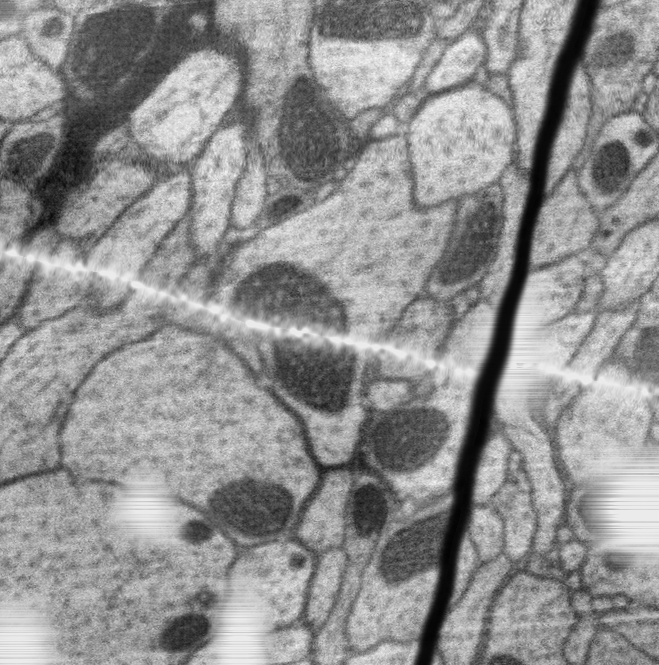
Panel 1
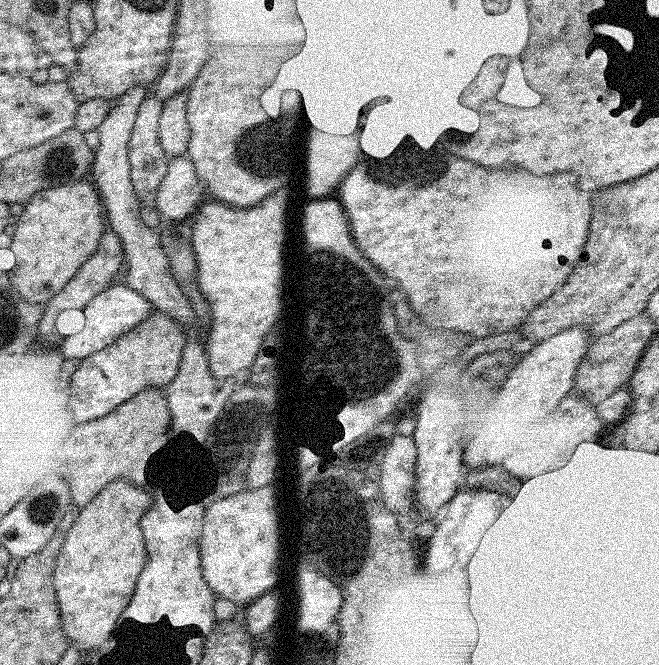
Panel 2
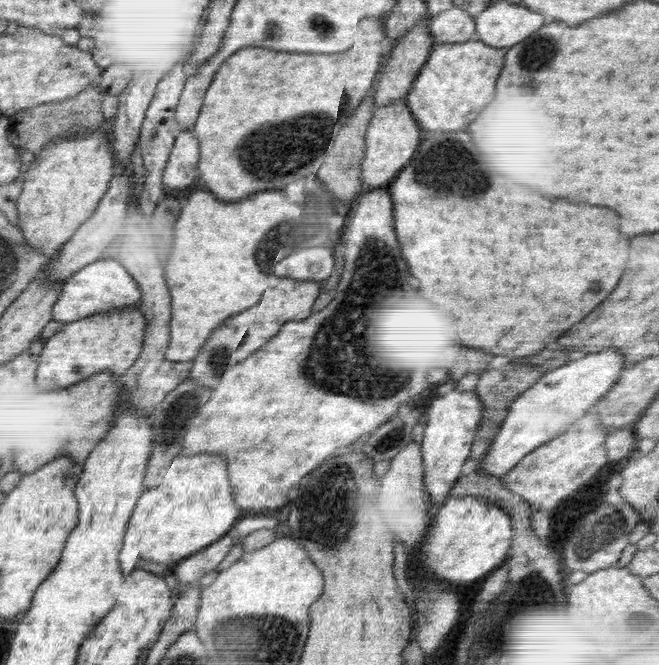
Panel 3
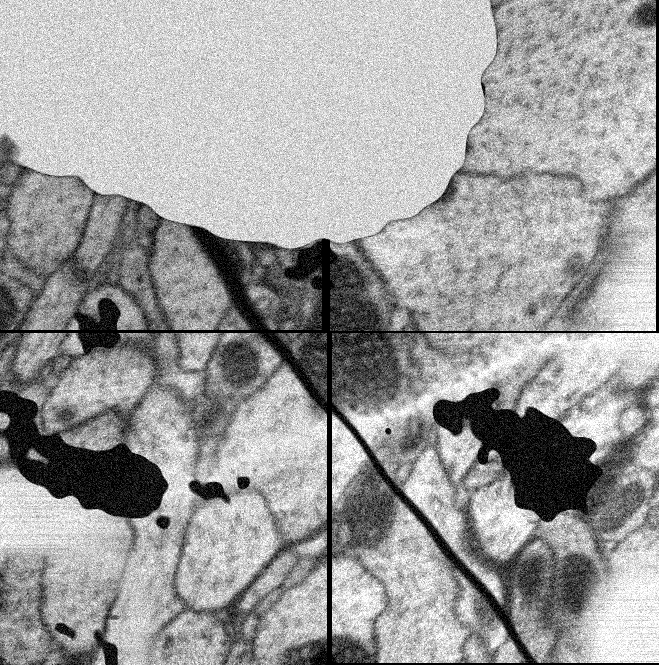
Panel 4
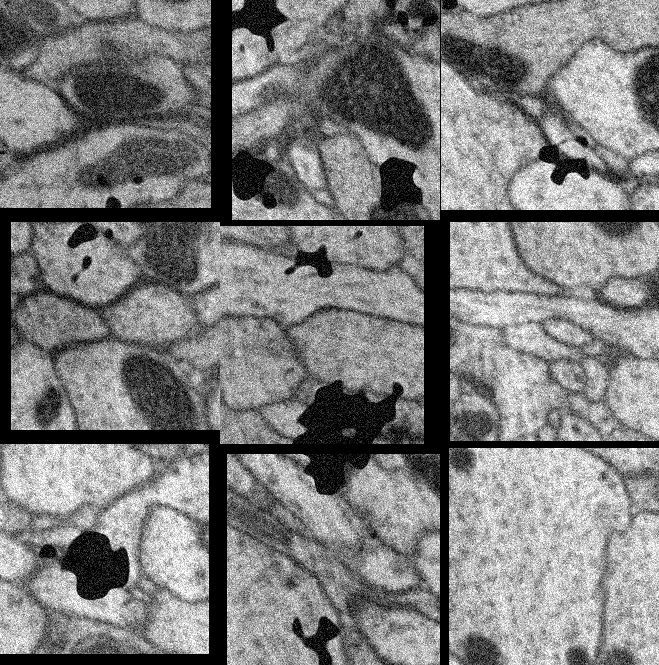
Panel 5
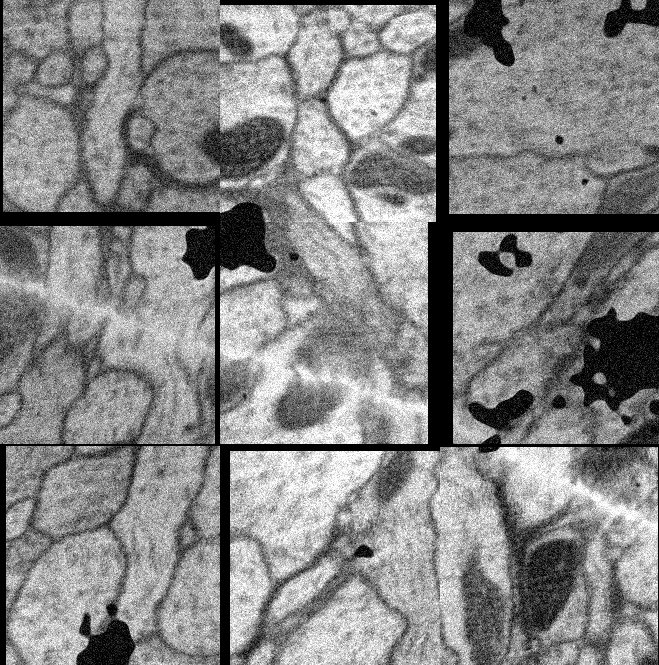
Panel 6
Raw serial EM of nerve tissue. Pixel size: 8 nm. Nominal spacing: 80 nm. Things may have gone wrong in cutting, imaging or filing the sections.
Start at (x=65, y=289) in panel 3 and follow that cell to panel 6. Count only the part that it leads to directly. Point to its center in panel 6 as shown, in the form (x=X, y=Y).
(x=172, y=462)

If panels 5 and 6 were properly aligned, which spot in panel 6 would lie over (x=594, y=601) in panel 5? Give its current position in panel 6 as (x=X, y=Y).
(x=509, y=145)

